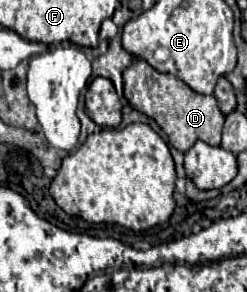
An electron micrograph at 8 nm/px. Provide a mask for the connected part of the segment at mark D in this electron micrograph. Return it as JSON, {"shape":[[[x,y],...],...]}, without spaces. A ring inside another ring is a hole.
{"shape":[[[135,60],[125,72],[123,72],[124,97],[129,104],[153,118],[161,130],[167,134],[169,144],[175,146],[181,152],[187,152],[195,140],[203,140],[209,146],[221,144],[221,130],[225,116],[221,114],[215,96],[205,96],[199,92],[193,92],[185,82],[181,82],[173,74],[157,72],[151,68],[145,60]]]}

